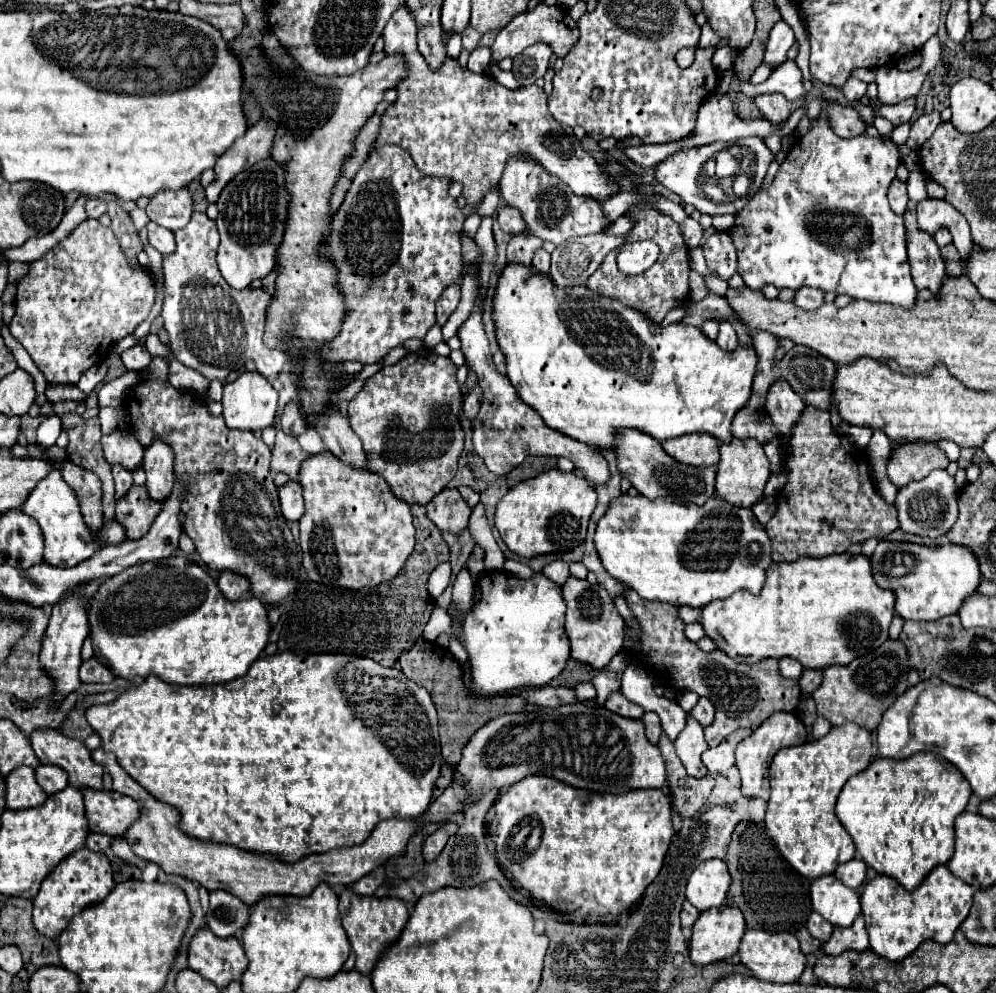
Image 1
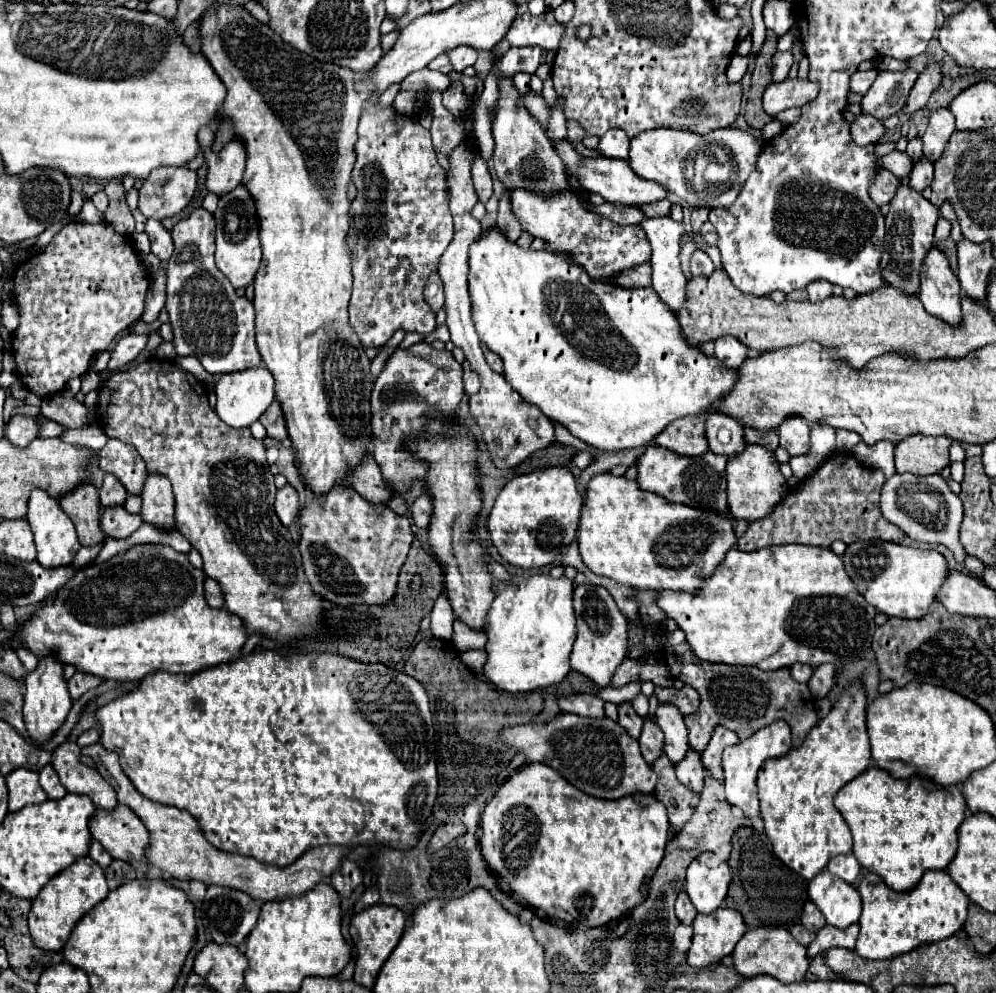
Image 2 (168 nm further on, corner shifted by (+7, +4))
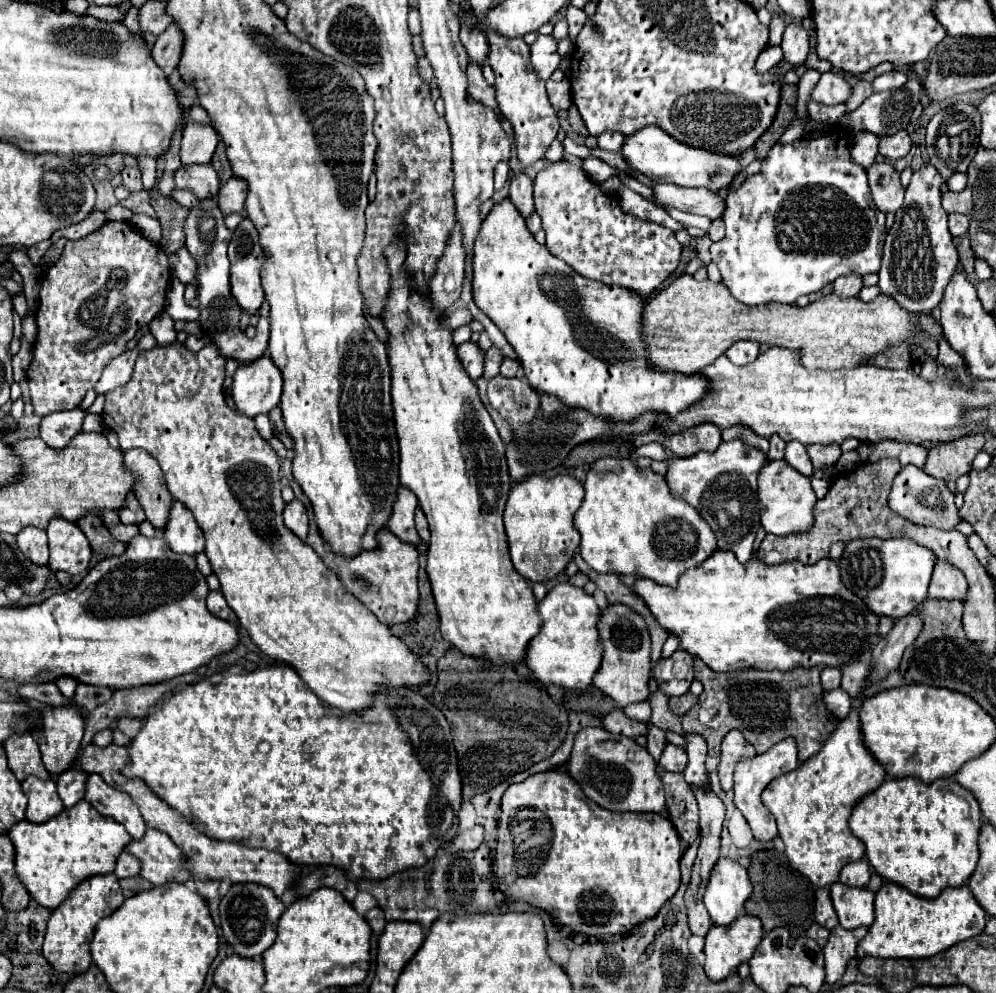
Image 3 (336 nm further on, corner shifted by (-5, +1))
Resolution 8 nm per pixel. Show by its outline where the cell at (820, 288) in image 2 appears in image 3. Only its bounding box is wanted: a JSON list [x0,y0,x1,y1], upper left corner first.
[834,276,862,298]

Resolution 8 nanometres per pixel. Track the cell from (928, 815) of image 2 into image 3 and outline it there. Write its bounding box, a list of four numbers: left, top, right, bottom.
[848,778,980,898]

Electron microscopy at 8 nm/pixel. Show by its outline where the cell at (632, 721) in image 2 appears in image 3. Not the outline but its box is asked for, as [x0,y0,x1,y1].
[646,722,666,760]

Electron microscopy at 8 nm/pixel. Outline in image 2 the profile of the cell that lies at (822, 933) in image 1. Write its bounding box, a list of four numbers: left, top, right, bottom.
[802,901,826,931]

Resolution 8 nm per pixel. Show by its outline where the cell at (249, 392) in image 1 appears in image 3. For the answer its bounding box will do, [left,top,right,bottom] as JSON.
[232,354,282,418]

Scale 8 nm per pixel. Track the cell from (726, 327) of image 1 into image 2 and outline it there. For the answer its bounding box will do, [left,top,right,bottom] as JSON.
[716,337,746,369]

